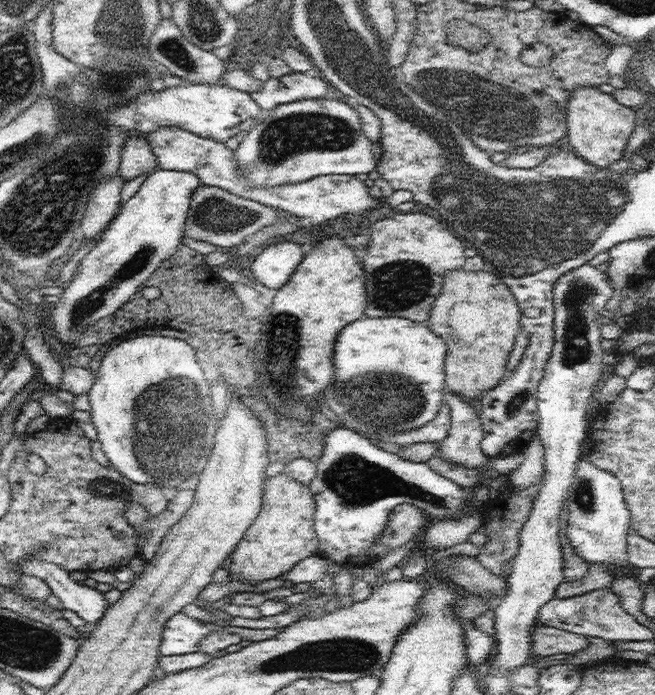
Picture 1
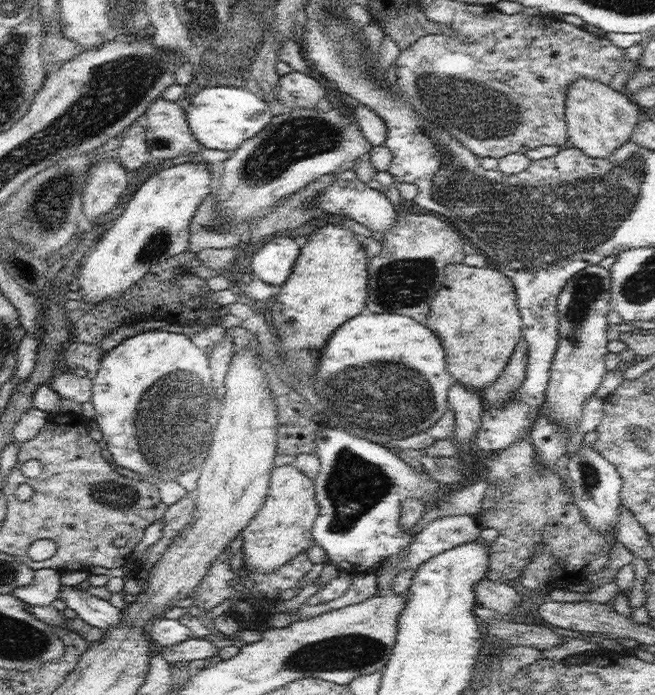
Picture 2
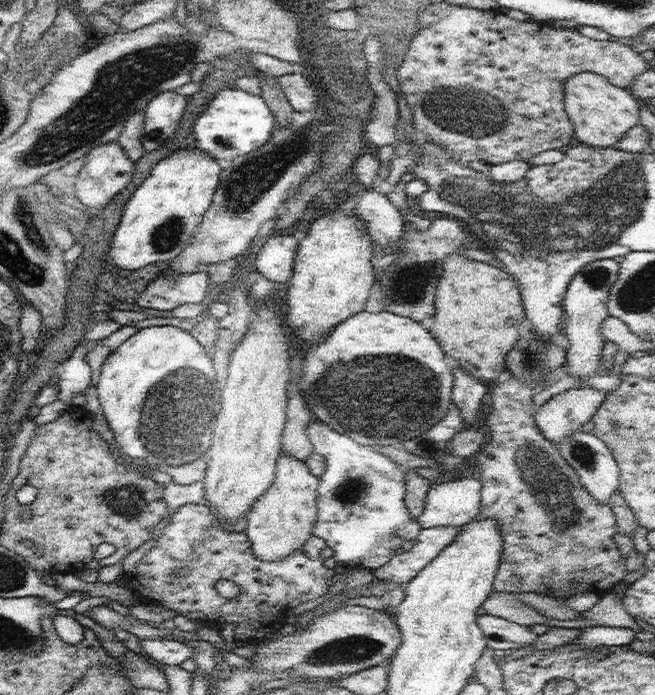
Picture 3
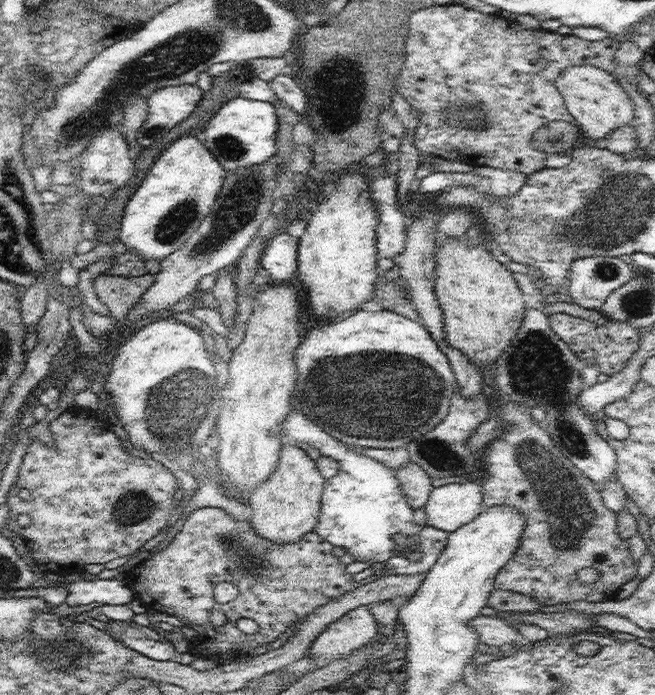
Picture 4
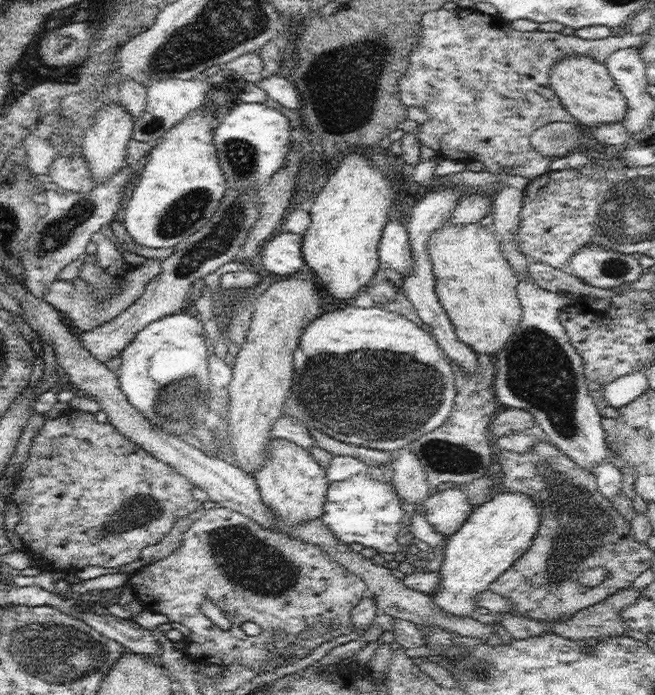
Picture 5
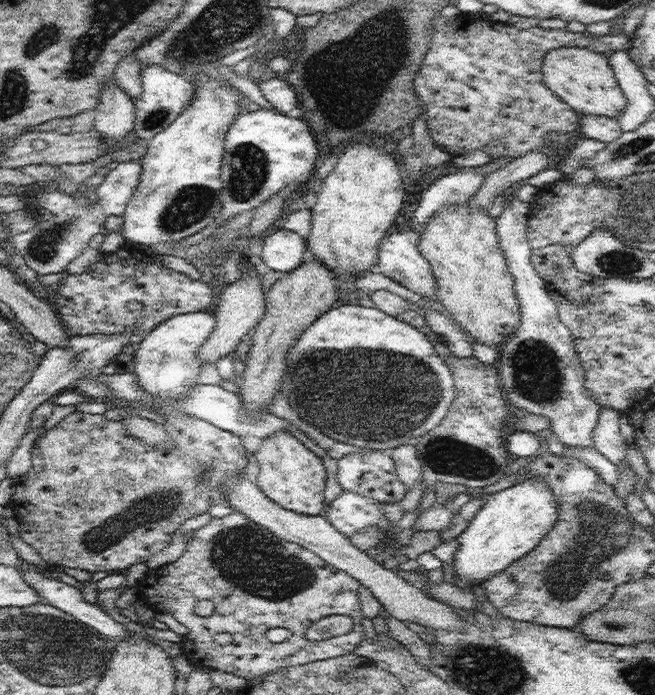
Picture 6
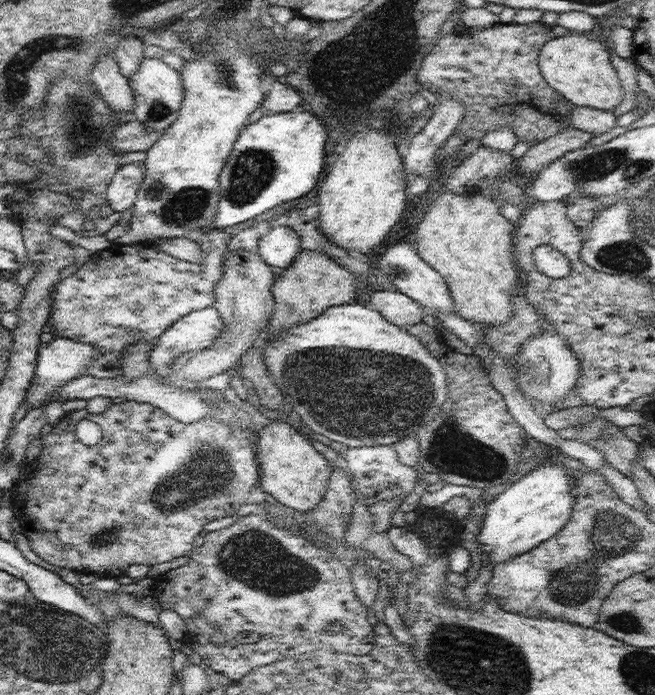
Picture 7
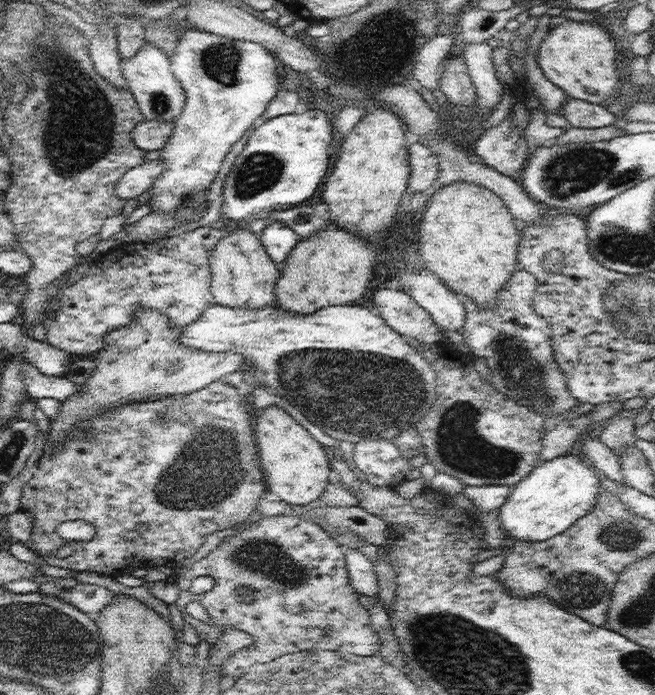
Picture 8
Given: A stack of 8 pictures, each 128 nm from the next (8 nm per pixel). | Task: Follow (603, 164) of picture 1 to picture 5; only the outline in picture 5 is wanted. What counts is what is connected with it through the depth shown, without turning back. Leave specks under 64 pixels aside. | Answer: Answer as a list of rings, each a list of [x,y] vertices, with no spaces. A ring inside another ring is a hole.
[[[566,56],[550,68],[549,81],[565,109],[587,132],[598,129],[600,124],[623,122],[627,112],[627,100],[614,84],[605,62],[596,62],[590,56]]]

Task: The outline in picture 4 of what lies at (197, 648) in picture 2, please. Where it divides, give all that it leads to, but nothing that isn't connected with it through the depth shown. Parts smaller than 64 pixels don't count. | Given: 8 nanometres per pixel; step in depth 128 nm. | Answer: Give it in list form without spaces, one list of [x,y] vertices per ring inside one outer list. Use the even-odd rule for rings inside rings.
[[[109,620],[106,624],[111,633],[120,638],[124,645],[148,658],[168,661],[177,660],[179,657],[174,644],[150,626],[120,620]]]

